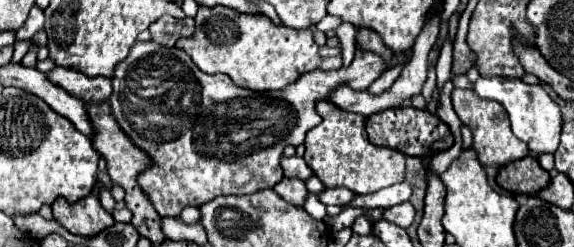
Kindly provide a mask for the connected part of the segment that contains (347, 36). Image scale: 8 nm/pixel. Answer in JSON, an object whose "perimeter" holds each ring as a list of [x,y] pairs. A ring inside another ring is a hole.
{"perimeter":[[[344,22],[335,32],[342,48],[343,66],[348,67],[355,56],[356,28],[352,24]]]}

